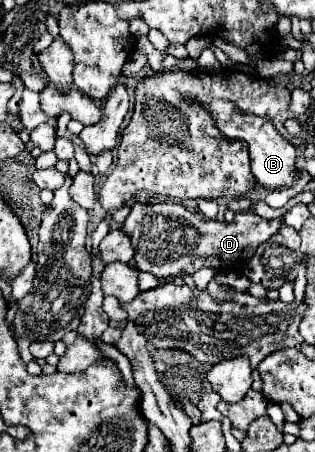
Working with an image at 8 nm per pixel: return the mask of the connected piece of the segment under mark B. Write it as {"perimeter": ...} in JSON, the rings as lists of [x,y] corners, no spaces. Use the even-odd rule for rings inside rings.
{"perimeter":[[[211,100],[209,104],[203,104],[203,108],[215,118],[215,126],[221,134],[227,138],[243,138],[249,144],[249,158],[251,158],[251,172],[257,178],[261,186],[267,186],[271,190],[281,186],[291,186],[297,172],[295,172],[295,146],[285,140],[273,126],[269,118],[243,114],[233,102],[227,100]]]}

